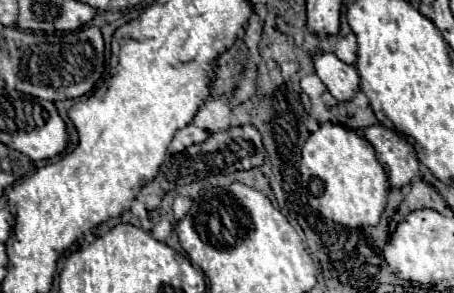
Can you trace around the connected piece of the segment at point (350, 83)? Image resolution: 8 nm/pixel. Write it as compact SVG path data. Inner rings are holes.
M321 54L315 60L315 74L323 80L331 96L339 102L349 102L361 90L361 80L355 66L341 62L335 54Z

